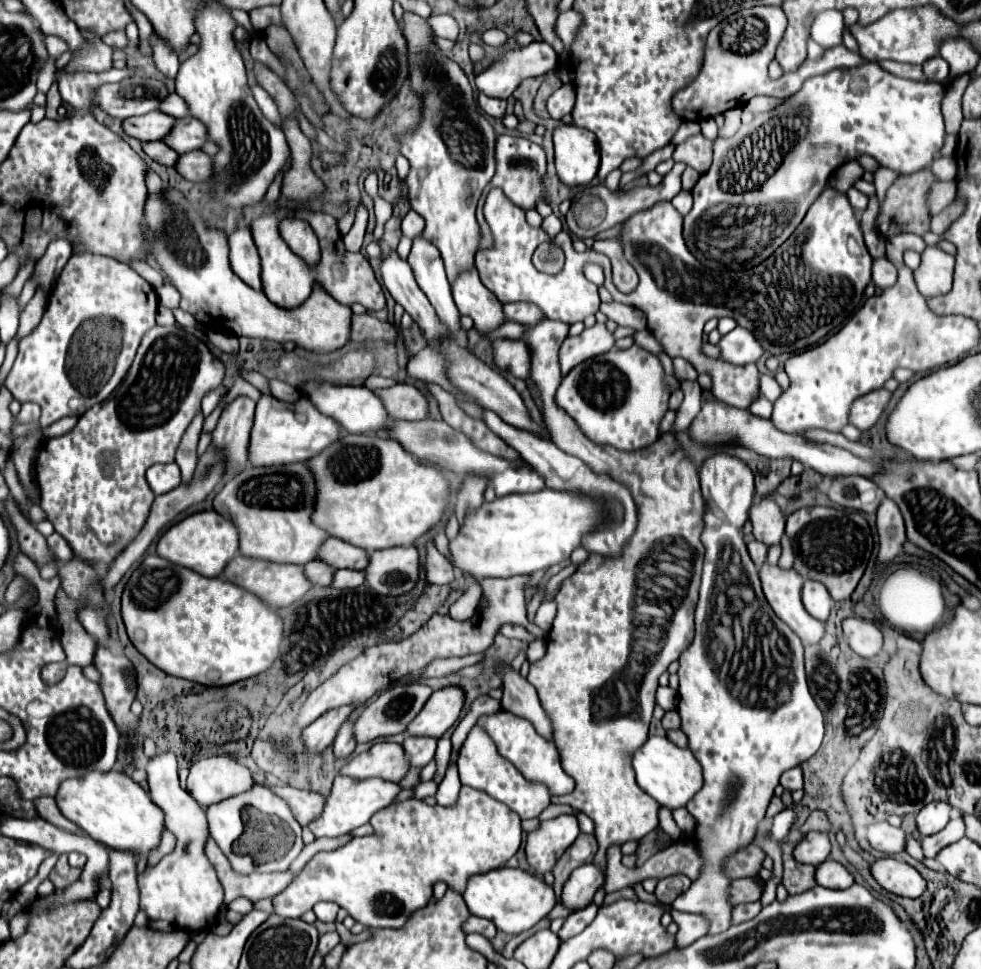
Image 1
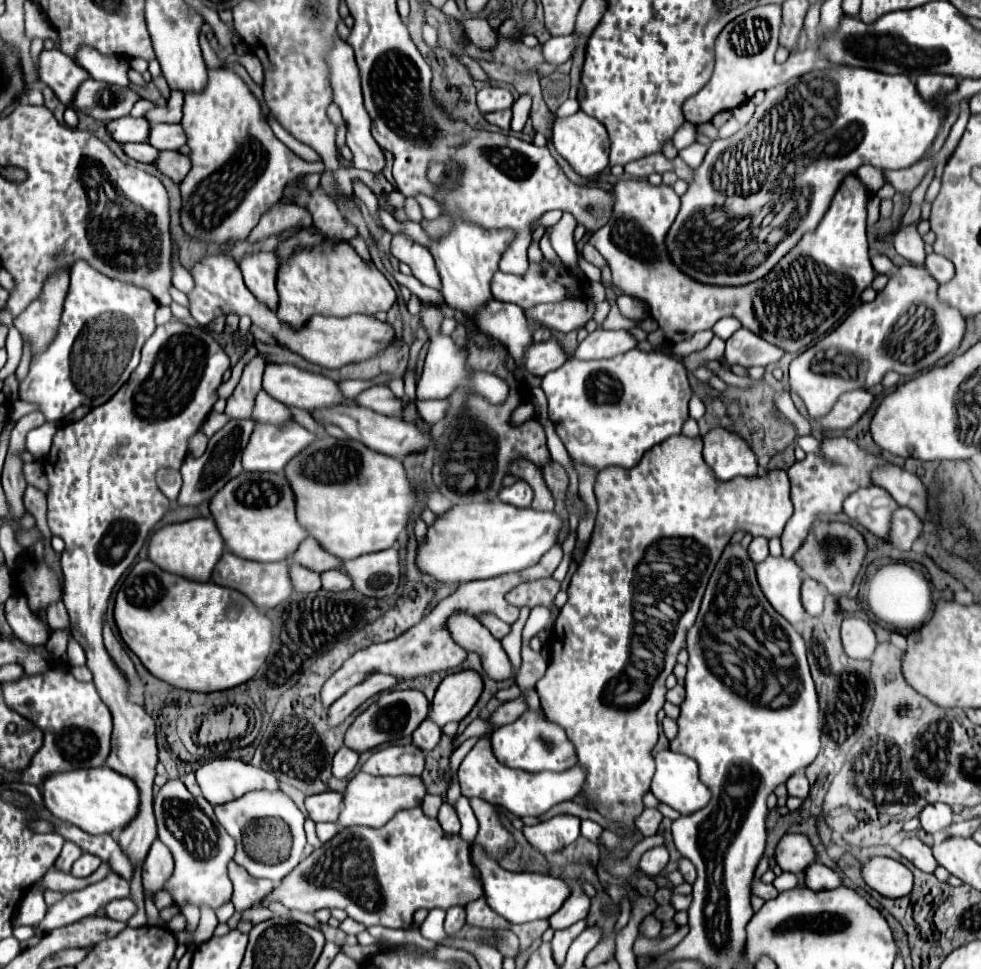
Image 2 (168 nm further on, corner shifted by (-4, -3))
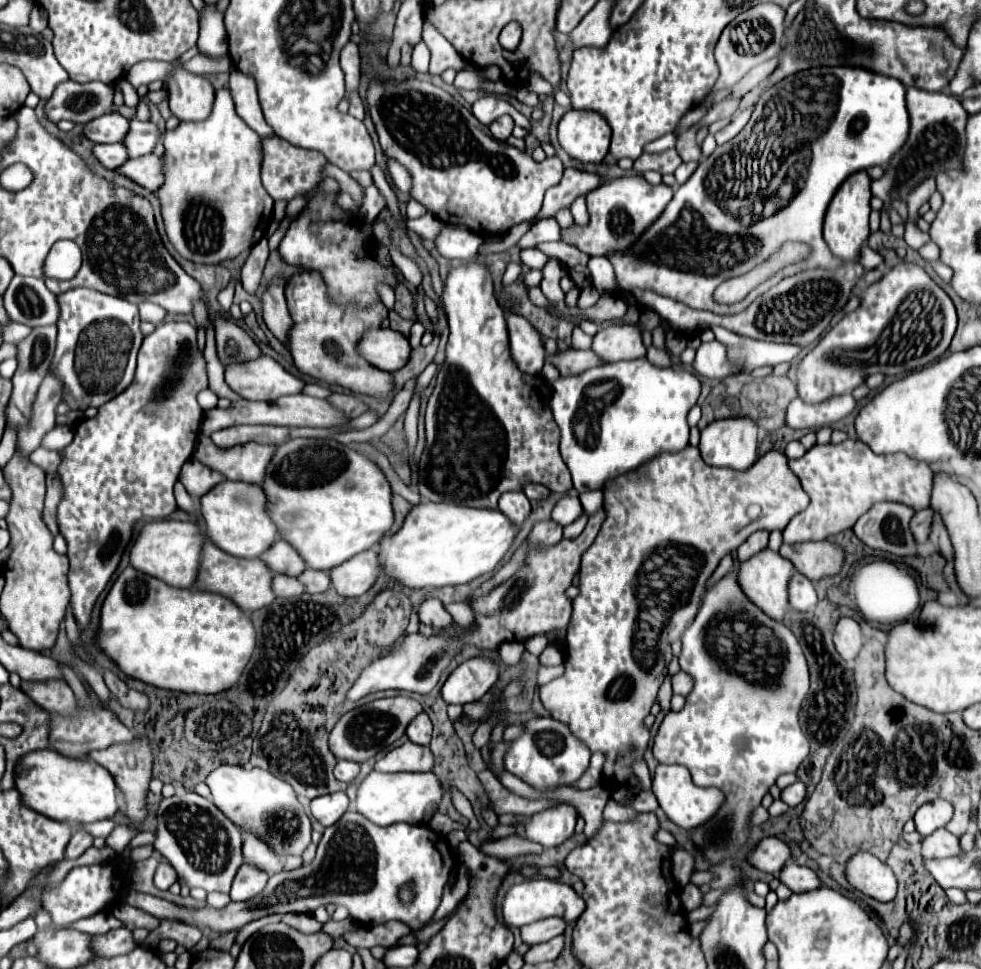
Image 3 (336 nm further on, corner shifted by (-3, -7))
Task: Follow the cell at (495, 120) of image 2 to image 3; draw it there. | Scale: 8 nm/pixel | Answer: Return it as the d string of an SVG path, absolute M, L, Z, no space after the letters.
M502 115L500 119L496 119L492 125L490 125L490 131L496 139L500 141L506 141L510 135L512 135L512 129L514 129L514 121L510 115Z

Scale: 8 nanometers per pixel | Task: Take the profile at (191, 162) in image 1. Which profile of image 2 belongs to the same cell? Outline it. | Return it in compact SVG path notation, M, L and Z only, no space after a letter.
M159 151L155 163L153 163L165 177L169 177L173 183L181 183L187 171L191 169L189 157L181 155L179 151Z

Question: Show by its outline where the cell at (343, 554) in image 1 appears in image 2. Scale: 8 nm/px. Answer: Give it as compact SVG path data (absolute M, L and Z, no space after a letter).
M307 537L307 539L301 541L301 545L297 547L297 551L295 551L293 557L291 557L291 563L299 563L299 565L315 571L315 573L323 573L323 571L327 571L327 569L337 569L337 567L343 565L337 557L333 557L331 553L327 553L327 551L325 551L315 539L311 539L311 537Z

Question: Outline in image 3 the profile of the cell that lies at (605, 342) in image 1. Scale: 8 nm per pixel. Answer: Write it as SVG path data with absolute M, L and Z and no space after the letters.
M616 325L600 329L594 335L592 351L608 363L622 359L638 359L646 355L646 347L642 345L640 331L632 325Z

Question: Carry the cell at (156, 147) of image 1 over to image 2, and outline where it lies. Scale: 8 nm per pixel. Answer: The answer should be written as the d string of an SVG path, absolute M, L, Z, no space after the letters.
M123 143L121 149L123 149L123 153L127 157L131 157L135 161L141 161L141 163L153 163L155 161L155 155L159 153L149 143Z

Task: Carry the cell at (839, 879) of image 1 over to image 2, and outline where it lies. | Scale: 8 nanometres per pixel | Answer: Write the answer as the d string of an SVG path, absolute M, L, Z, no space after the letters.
M811 863L805 871L805 887L813 889L813 891L821 891L821 889L835 889L841 885L839 875L825 867L823 863Z

